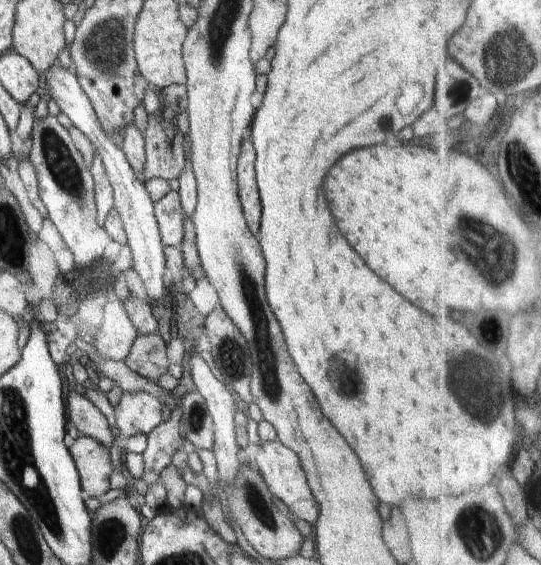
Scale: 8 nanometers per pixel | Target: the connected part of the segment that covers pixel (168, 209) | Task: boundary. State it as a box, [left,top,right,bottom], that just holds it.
[154,190,184,248]

